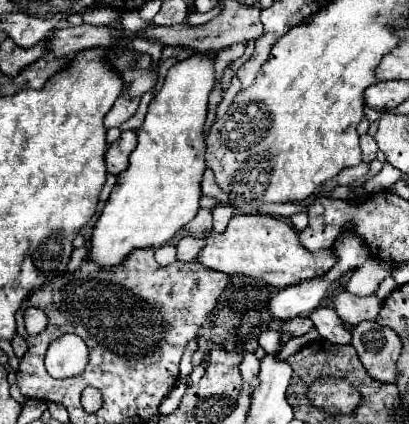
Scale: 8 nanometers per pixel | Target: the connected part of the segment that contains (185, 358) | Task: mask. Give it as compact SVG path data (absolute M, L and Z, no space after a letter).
M195 338L189 342L182 356L180 362L180 373L178 377L179 379L187 378L192 372L193 365L191 364L191 358L193 353L197 350L197 348L198 348L198 343L197 343L197 339Z

